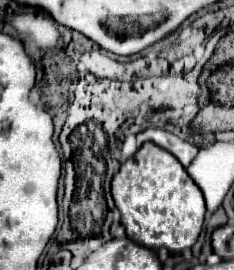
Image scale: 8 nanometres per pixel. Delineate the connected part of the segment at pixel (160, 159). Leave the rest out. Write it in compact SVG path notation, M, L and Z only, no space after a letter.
M144 143L136 155L122 163L114 173L110 189L120 211L120 223L134 243L152 251L166 247L172 253L180 253L196 243L206 213L204 197L186 169L166 149Z

